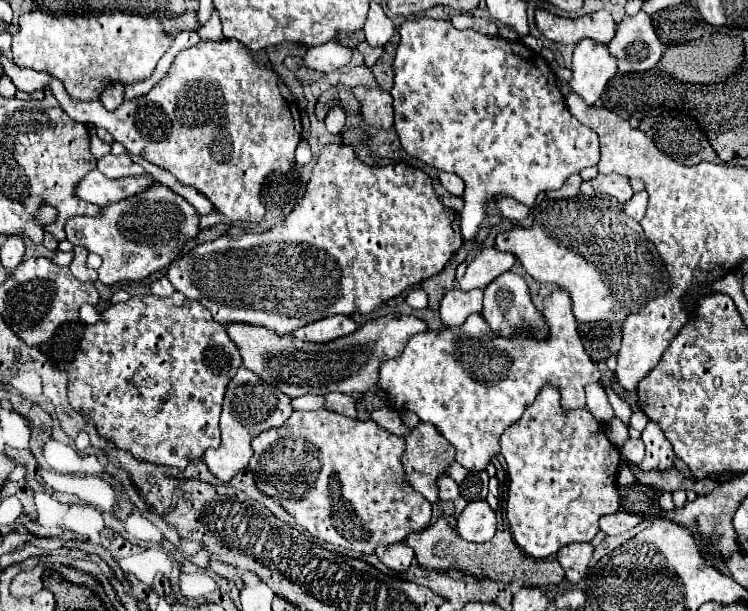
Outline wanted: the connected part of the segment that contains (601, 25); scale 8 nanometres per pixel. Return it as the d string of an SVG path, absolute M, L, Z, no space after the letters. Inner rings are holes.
M537 8L535 24L545 38L559 44L577 44L581 38L593 38L595 42L607 44L615 36L615 22L605 10L597 10L593 14L571 20Z

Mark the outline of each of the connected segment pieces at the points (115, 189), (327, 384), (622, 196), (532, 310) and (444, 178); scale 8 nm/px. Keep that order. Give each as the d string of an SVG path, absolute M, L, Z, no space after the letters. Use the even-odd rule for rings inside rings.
M93 170L79 182L79 198L97 204L97 206L111 206L115 202L127 200L129 196L137 196L153 186L153 178L145 174L143 178L123 178L123 180L109 180L99 174L99 170Z
M385 314L375 320L367 320L359 326L357 332L325 342L303 342L297 340L293 334L279 336L275 330L265 326L251 326L251 324L227 324L225 332L237 344L243 366L251 372L259 374L265 382L277 386L283 394L295 398L303 394L317 394L325 396L329 392L341 392L355 396L357 392L367 392L377 384L379 364L391 358L397 358L407 342L427 330L427 322L415 316L403 314Z
M599 174L595 180L583 182L581 192L585 196L609 194L609 196L615 196L621 204L633 196L633 190L629 186L629 178L623 178L621 174Z
M505 272L497 276L487 288L483 296L483 318L489 322L491 330L499 336L509 336L515 328L537 328L537 338L547 336L547 324L543 322L541 312L535 308L529 296L529 286L523 276L515 272Z
M439 174L439 180L441 180L441 186L451 192L453 196L462 197L465 189L464 182L461 182L459 178L455 178L453 174Z

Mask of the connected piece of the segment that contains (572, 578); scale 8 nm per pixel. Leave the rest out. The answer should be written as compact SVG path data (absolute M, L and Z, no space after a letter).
M569 544L557 552L557 560L561 562L569 582L579 582L585 576L591 558L593 558L591 544Z

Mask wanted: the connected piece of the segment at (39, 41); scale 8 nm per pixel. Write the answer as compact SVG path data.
M25 12L19 16L19 32L13 36L13 62L21 68L31 68L37 72L47 72L59 78L67 94L75 100L93 102L99 100L107 86L111 84L133 84L147 80L159 58L173 44L173 36L167 34L155 16L139 16L133 12L89 12L89 14L63 14L63 12Z

